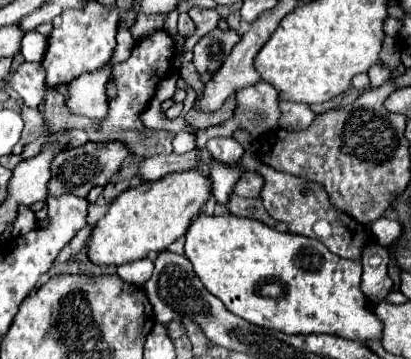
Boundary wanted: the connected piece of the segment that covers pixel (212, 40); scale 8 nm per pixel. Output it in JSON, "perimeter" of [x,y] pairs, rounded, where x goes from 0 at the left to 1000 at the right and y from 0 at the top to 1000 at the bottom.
{"perimeter":[[[521,81],[506,97],[496,97],[472,131],[472,181],[482,203],[530,198],[535,181],[545,175],[540,164],[560,153],[564,131],[579,114],[584,114],[584,92],[569,81],[555,81],[555,86]]]}

